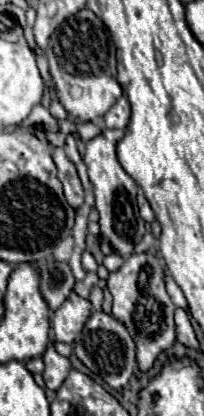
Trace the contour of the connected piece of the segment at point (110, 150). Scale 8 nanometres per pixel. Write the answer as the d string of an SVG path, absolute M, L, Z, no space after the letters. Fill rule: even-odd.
M102 130L98 136L86 142L86 152L84 152L84 162L88 166L88 176L90 182L94 184L94 194L96 194L96 210L100 214L100 230L102 236L116 248L116 252L122 258L128 258L134 250L134 246L142 240L144 236L144 220L138 214L136 206L136 192L138 186L136 182L124 172L116 158L116 144L124 136L124 130Z

